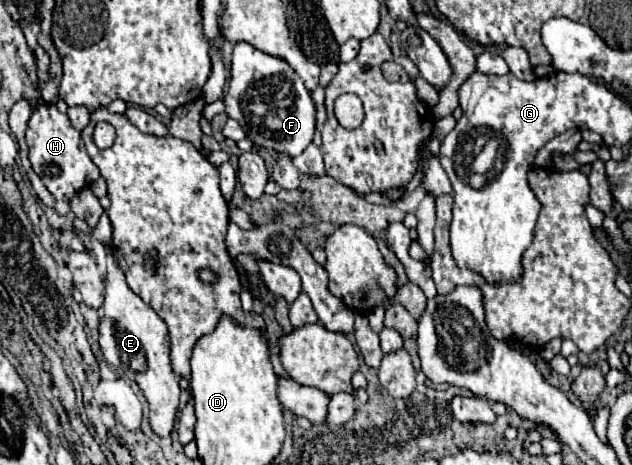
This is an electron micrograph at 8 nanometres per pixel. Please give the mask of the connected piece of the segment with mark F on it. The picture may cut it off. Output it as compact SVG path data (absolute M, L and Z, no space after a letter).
M238 42L232 54L232 78L224 96L226 114L240 122L258 148L298 156L314 136L316 106L298 74L280 58L260 52L248 42Z

